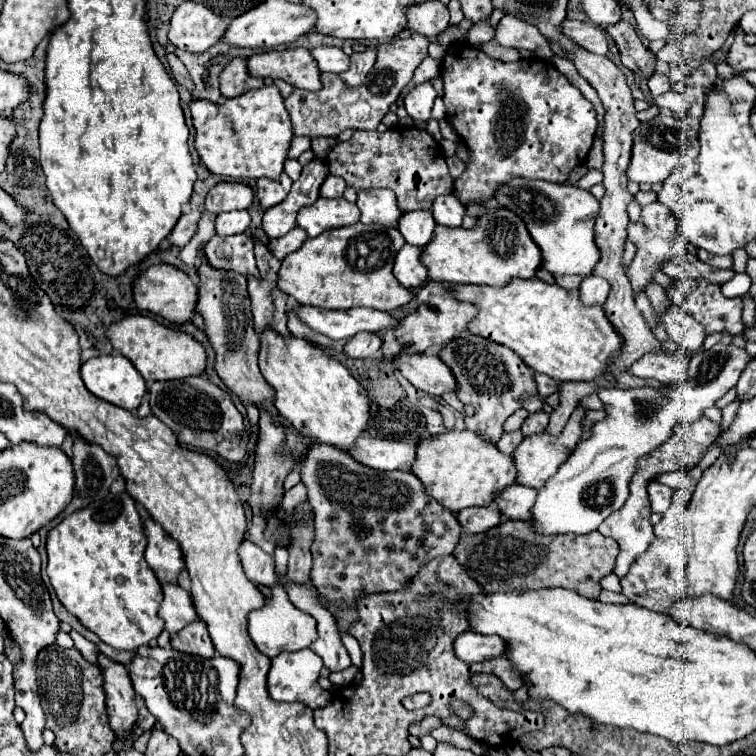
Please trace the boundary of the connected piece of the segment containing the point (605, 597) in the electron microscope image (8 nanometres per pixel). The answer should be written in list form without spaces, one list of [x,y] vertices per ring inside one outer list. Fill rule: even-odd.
[[[603,590],[599,594],[599,602],[603,602],[603,604],[629,604],[629,598],[625,598],[623,594],[615,594],[615,592]]]

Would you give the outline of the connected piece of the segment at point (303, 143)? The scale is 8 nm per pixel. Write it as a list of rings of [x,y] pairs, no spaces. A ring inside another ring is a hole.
[[[295,136],[291,140],[291,146],[289,146],[289,152],[287,152],[287,158],[299,158],[301,152],[309,150],[311,148],[311,140],[305,138],[305,136]]]

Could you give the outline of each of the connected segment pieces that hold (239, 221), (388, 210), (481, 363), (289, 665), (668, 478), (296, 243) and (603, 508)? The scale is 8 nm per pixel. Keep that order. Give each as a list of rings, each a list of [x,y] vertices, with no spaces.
[[[233,210],[233,212],[223,212],[217,216],[215,222],[215,232],[219,236],[229,236],[229,234],[241,234],[249,228],[251,218],[247,210]]]
[[[359,190],[357,206],[361,210],[363,224],[397,226],[401,216],[393,190]]]
[[[465,332],[465,338],[451,340],[439,354],[439,358],[449,364],[453,374],[457,376],[459,390],[457,396],[463,404],[471,404],[477,412],[471,418],[465,418],[467,430],[475,432],[479,438],[489,440],[491,444],[497,444],[503,434],[503,422],[521,408],[519,396],[521,394],[537,394],[533,372],[509,352],[501,344],[493,344],[491,340],[485,340],[481,336],[473,336]]]
[[[309,648],[307,650],[299,650],[299,652],[291,652],[291,654],[283,652],[281,656],[271,660],[271,668],[269,668],[269,674],[267,674],[269,698],[275,700],[275,702],[303,702],[305,706],[309,706],[313,710],[325,706],[329,702],[331,694],[325,692],[317,684],[321,668],[323,668],[321,658],[315,652],[311,652]]]
[[[669,472],[669,474],[661,474],[657,480],[671,488],[683,488],[687,482],[687,474],[685,472]]]
[[[295,226],[289,234],[285,234],[285,236],[281,236],[281,238],[273,238],[273,240],[269,242],[269,252],[271,252],[275,258],[283,260],[287,254],[295,252],[295,250],[305,242],[305,238],[307,238],[307,232],[301,230],[299,226]]]
[[[715,344],[709,350],[699,352],[691,360],[689,382],[665,388],[597,388],[597,396],[607,404],[607,418],[593,426],[593,436],[577,444],[569,460],[551,476],[543,488],[537,490],[535,506],[531,508],[531,528],[535,534],[587,534],[613,512],[617,512],[627,500],[627,484],[635,472],[639,456],[649,454],[663,444],[675,424],[697,420],[707,406],[713,406],[729,388],[733,388],[755,356],[745,348],[733,344]]]

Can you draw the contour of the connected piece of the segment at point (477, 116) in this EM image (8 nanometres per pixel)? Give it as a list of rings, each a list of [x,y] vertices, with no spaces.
[[[457,42],[441,62],[441,76],[443,102],[447,108],[445,118],[469,152],[469,162],[465,164],[463,174],[453,182],[453,194],[461,204],[481,204],[493,198],[499,186],[509,184],[513,178],[565,184],[571,170],[587,160],[597,130],[597,112],[593,104],[575,86],[571,86],[555,66],[551,66],[551,62],[529,58],[505,64],[489,58],[481,50],[475,50],[467,42]]]

